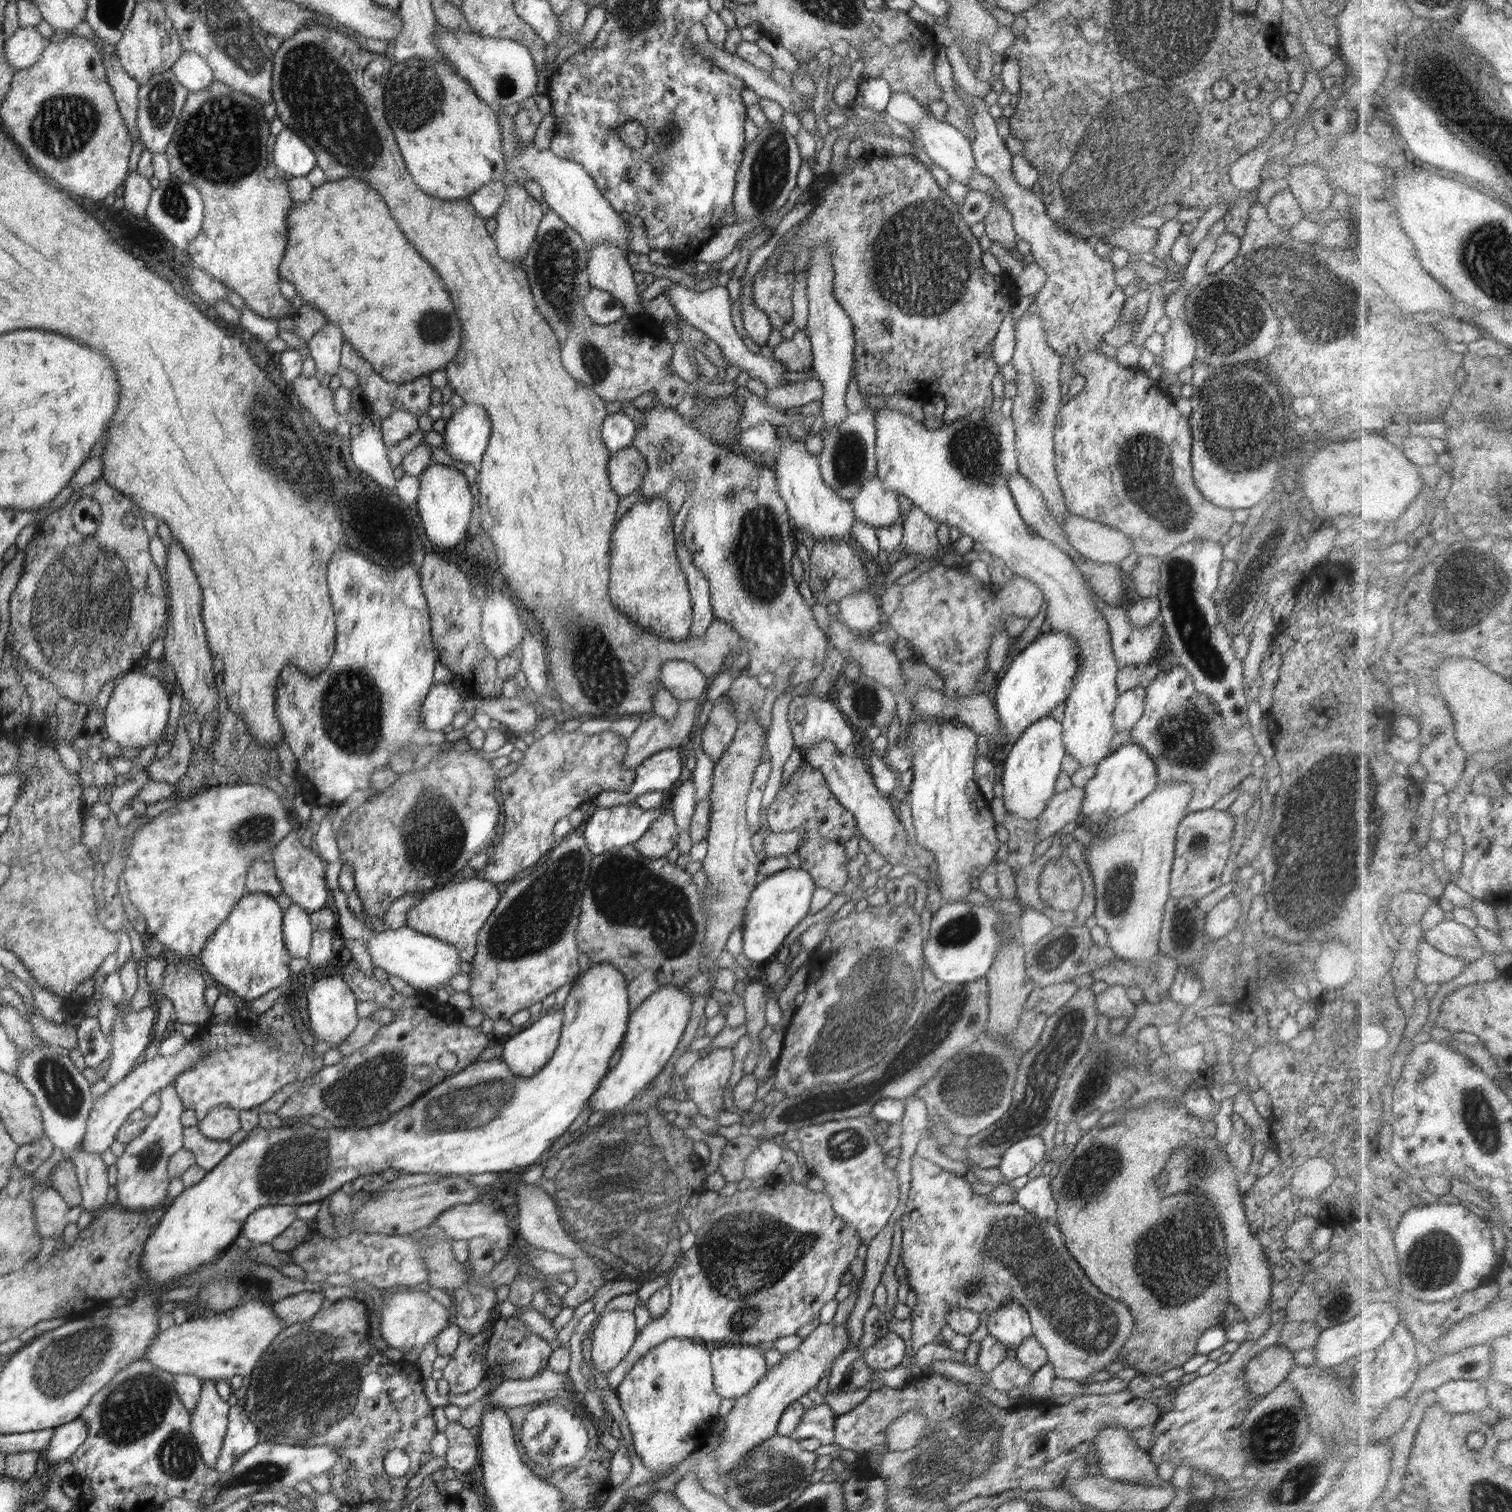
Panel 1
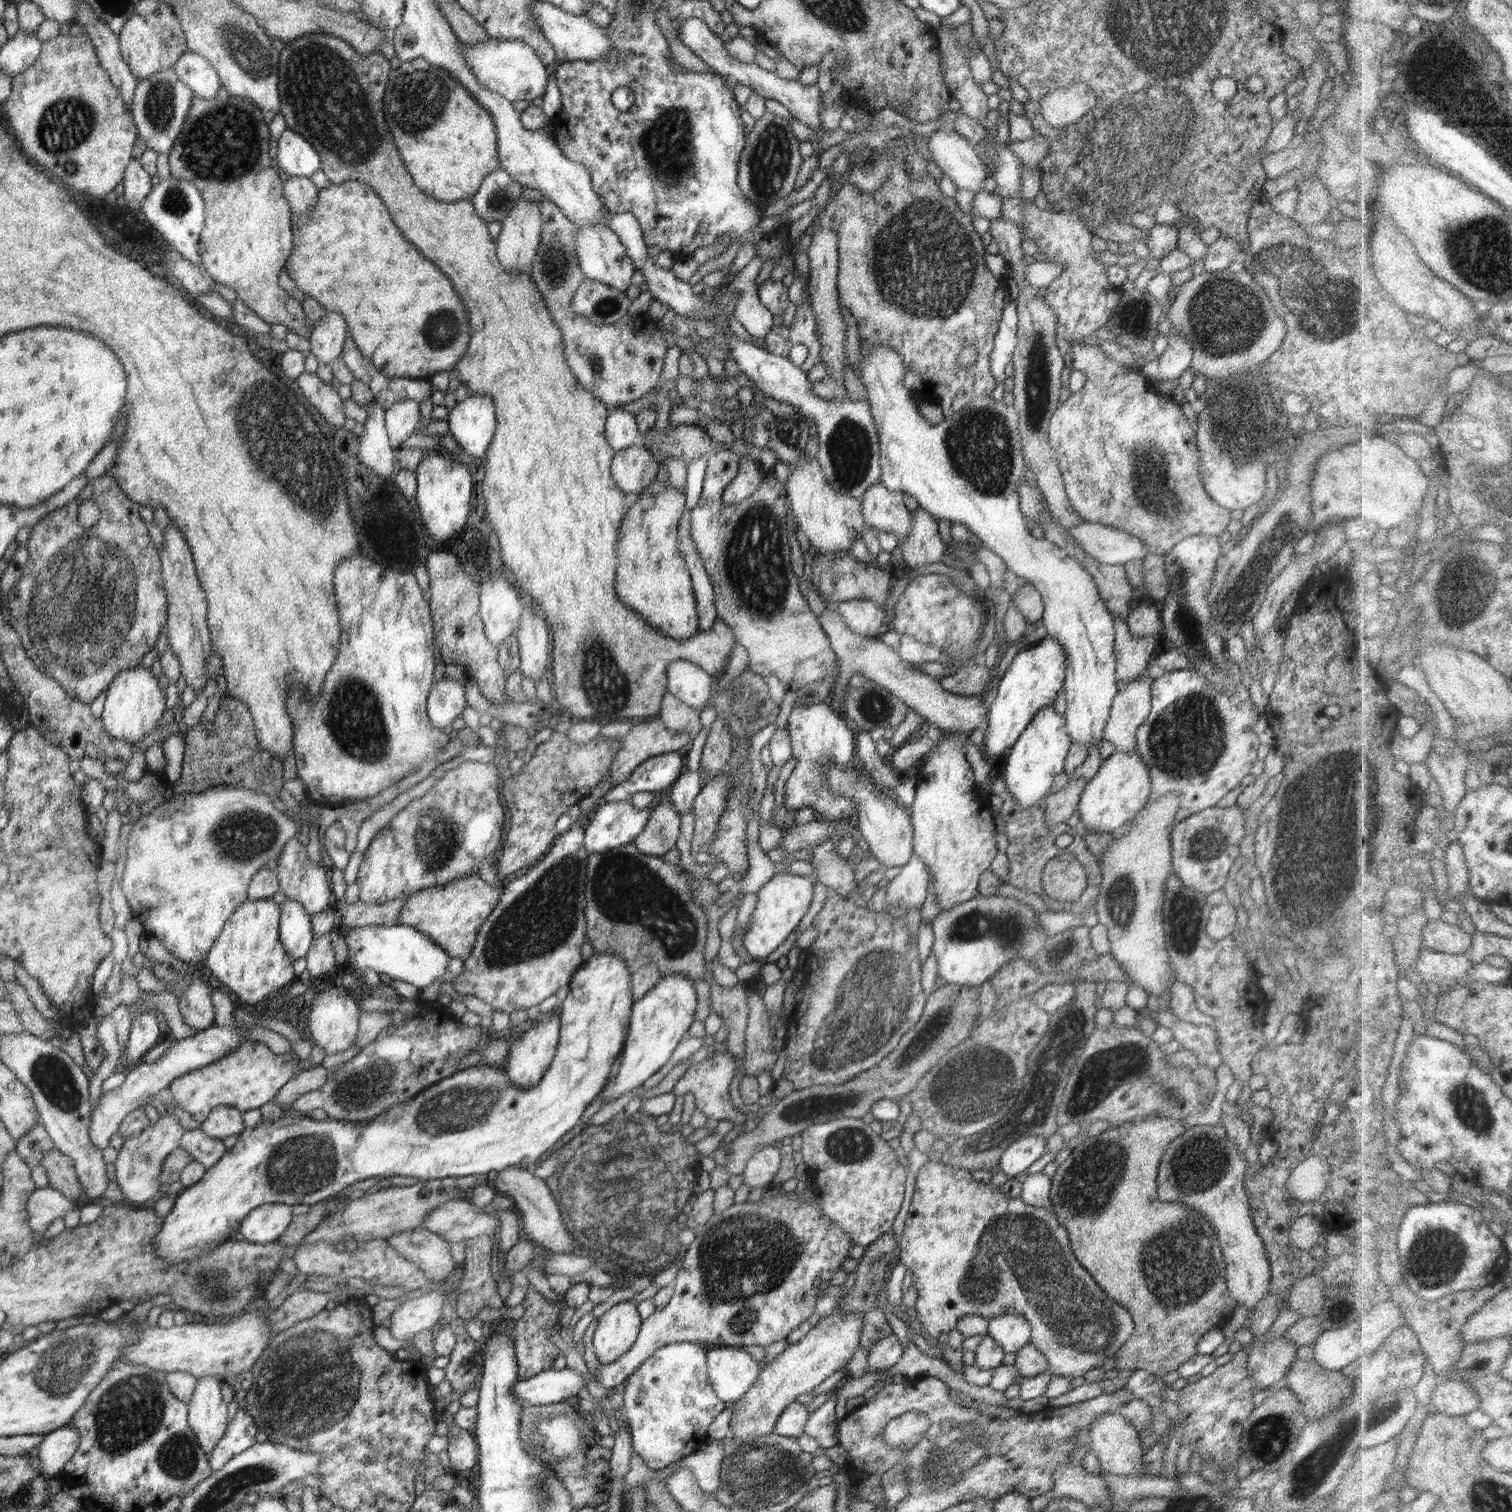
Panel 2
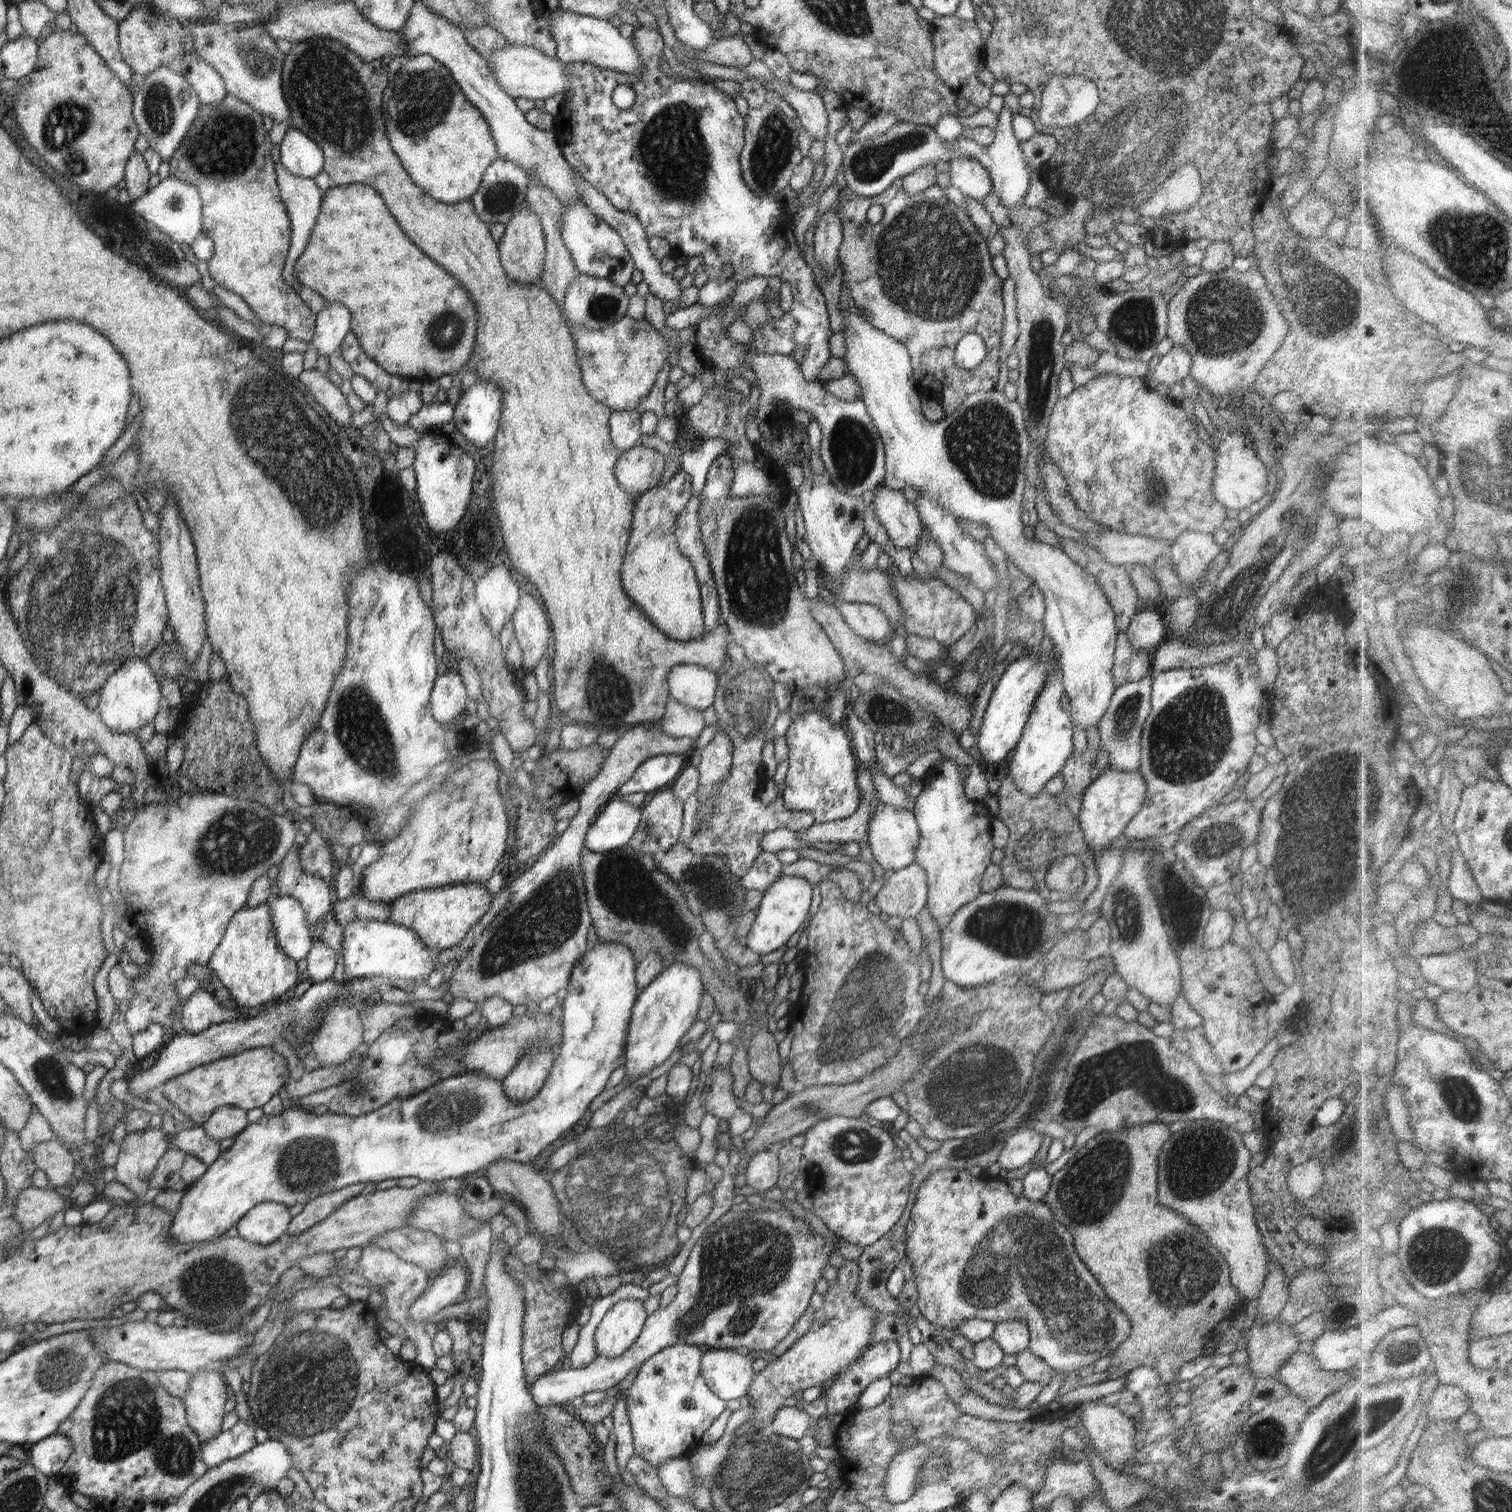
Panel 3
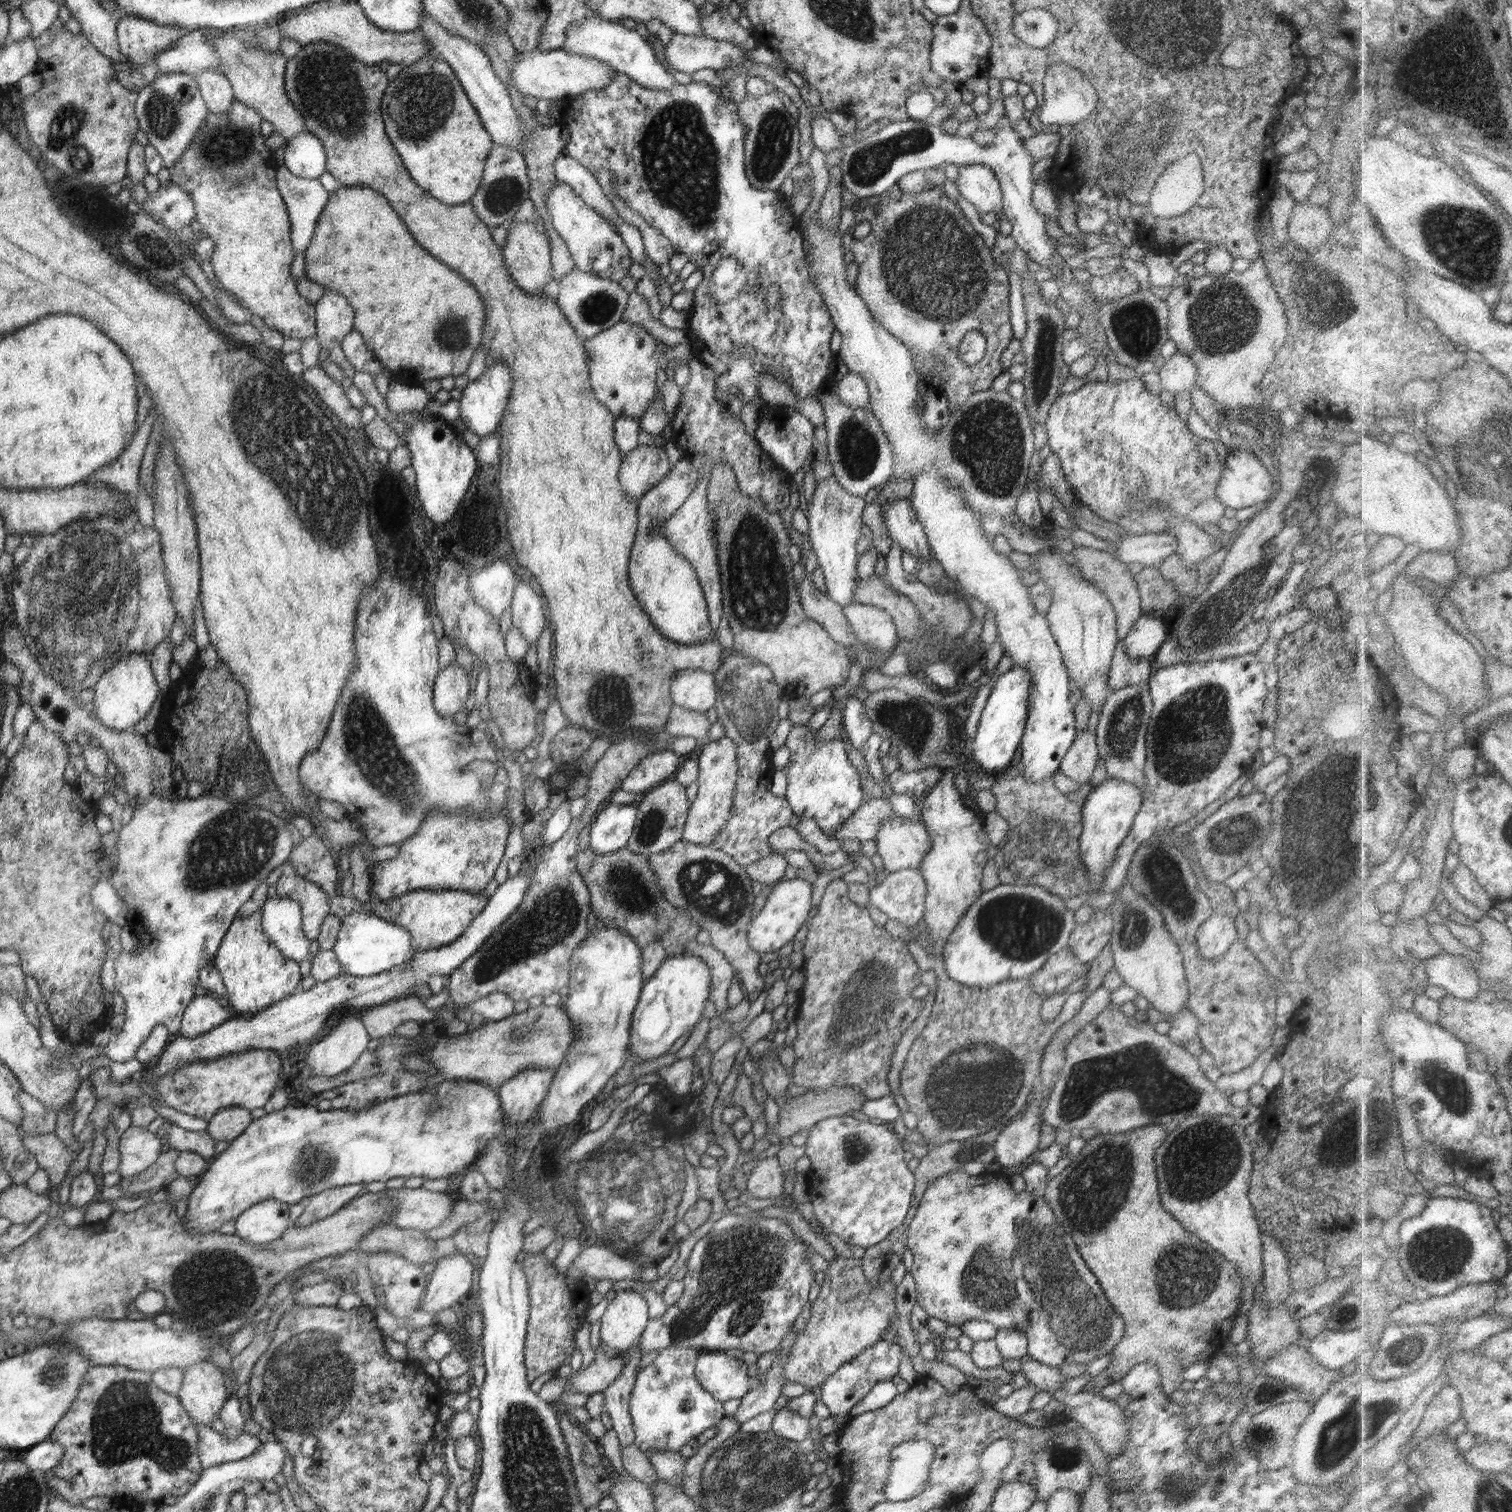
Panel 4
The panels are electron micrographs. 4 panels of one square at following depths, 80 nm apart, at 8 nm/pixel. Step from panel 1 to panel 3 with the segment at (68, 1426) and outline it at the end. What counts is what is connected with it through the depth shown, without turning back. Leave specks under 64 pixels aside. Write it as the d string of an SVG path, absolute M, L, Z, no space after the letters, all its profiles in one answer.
M54 1433L27 1447L27 1451L36 1470L51 1478L61 1471L65 1462L71 1457L72 1445L69 1436Z

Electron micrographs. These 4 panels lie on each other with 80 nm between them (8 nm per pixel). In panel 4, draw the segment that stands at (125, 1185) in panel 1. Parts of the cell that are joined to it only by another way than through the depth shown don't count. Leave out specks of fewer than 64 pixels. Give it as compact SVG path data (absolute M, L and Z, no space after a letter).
M144 1127L128 1128L118 1140L122 1179L132 1178L153 1167L162 1154L162 1143L156 1133Z

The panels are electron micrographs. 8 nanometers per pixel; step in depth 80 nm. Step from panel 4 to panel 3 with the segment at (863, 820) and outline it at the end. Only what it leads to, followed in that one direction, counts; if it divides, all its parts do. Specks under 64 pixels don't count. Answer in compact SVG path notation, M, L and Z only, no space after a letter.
M857 761L856 764L857 767L860 765L860 771L857 772L857 785L862 792L857 811L842 820L827 823L815 822L807 829L800 829L797 832L797 838L801 838L806 844L814 844L814 842L860 843L862 840L867 840L871 812L880 803L880 800L872 781L871 769L860 761Z

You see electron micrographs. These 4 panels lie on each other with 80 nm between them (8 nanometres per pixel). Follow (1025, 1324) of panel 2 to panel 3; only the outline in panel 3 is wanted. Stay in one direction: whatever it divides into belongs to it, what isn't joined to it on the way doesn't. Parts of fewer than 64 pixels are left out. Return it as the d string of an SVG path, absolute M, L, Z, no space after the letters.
M1021 1320L1002 1321L995 1324L992 1338L1000 1345L1005 1354L1020 1354L1029 1348L1030 1331Z

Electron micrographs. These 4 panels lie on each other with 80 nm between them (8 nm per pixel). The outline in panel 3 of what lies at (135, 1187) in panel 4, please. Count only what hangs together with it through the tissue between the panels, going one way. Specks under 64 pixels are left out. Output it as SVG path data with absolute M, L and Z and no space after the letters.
M175 1147L170 1148L162 1157L154 1173L150 1175L149 1188L160 1187L163 1190L172 1191L182 1185L180 1169L184 1165L184 1159L186 1159L186 1153Z

